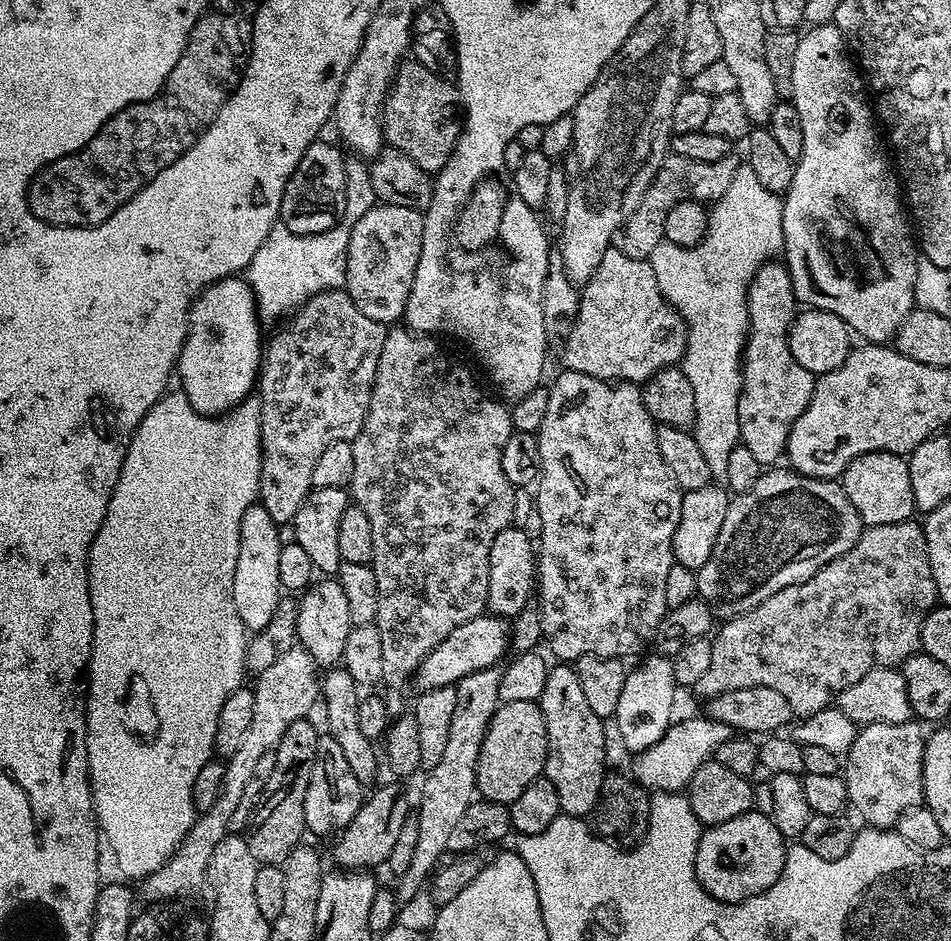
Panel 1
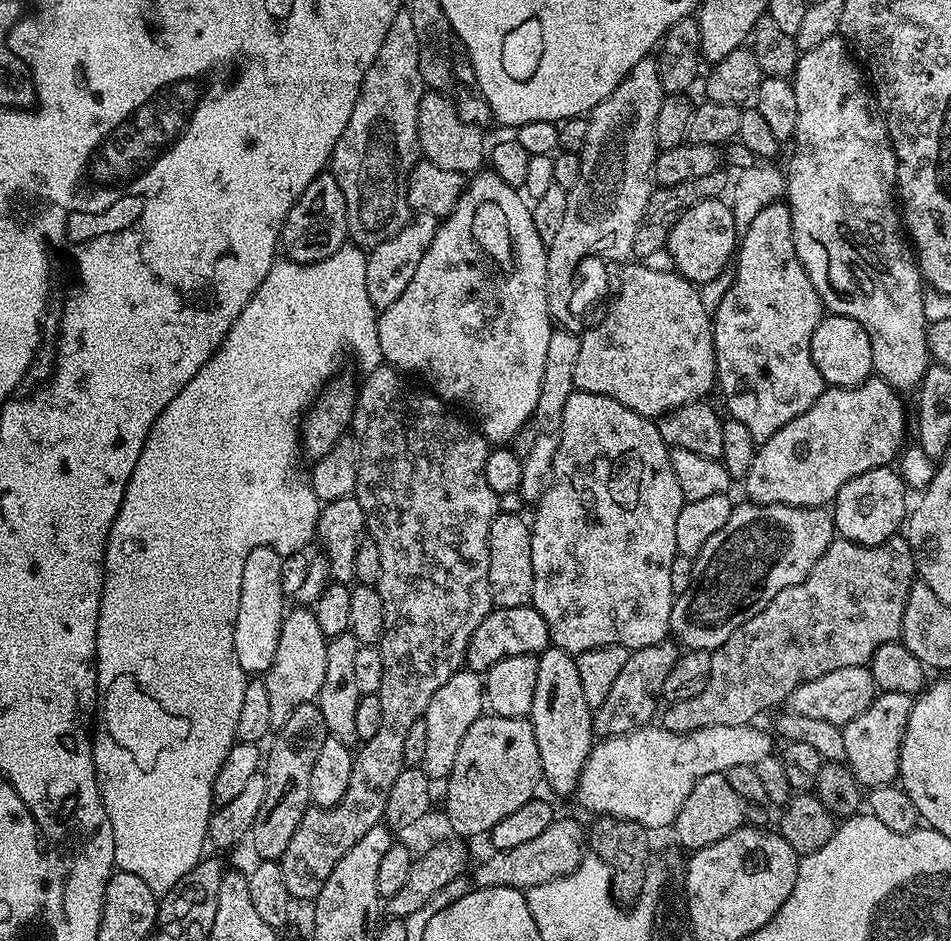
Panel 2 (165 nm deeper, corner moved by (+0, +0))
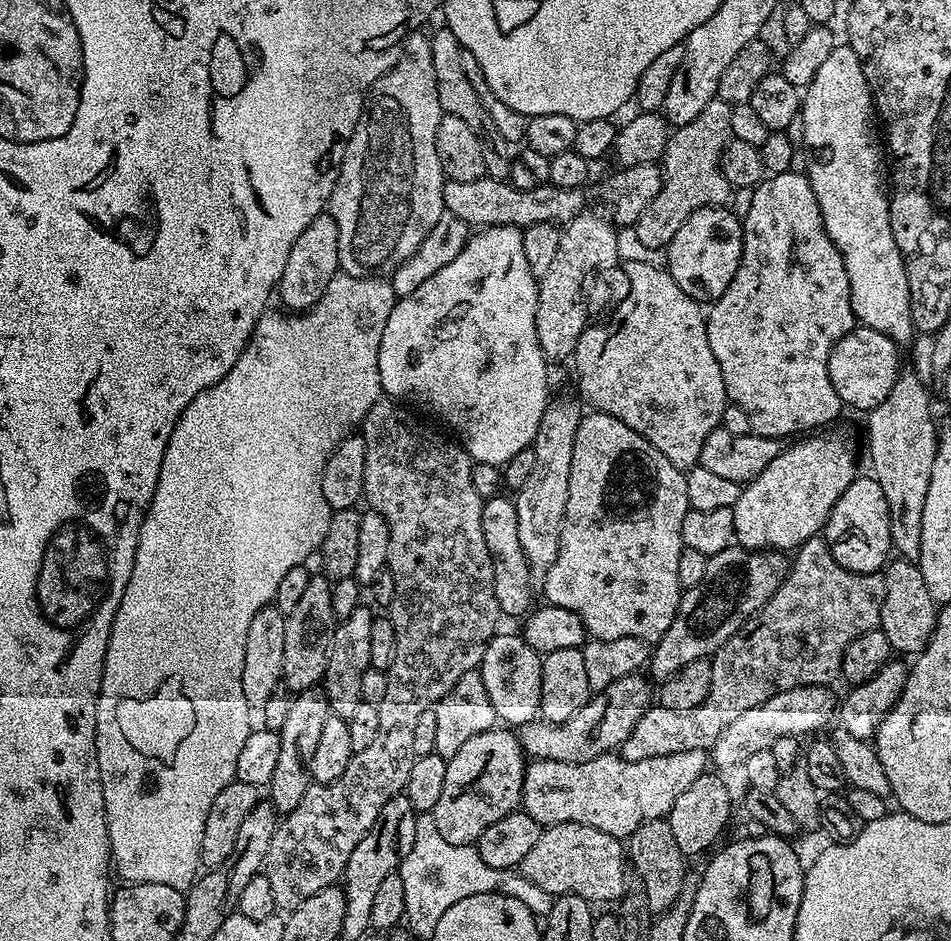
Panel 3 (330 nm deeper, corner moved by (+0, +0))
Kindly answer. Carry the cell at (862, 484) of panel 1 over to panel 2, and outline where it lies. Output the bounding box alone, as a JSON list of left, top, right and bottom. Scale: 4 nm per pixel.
[830,466,910,546]

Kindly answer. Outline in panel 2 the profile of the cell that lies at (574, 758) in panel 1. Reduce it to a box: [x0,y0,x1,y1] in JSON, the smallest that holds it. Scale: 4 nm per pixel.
[531,646,594,796]

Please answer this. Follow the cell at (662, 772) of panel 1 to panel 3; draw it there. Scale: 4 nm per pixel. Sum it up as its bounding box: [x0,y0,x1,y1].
[522,748,709,838]

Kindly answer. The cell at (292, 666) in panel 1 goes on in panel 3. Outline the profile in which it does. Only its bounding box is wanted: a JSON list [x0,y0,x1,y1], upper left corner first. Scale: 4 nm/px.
[282,574,338,694]

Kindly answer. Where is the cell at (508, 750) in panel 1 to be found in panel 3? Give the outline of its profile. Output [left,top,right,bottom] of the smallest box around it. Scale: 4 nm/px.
[430,726,526,845]

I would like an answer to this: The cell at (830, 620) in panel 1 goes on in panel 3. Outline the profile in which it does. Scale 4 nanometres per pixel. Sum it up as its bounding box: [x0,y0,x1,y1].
[618,535,886,762]

